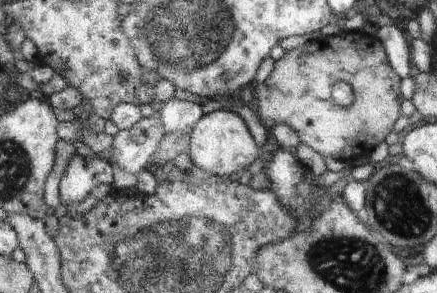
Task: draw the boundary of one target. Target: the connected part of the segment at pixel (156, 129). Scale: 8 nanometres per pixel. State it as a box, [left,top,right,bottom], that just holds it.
[111,115,164,173]

